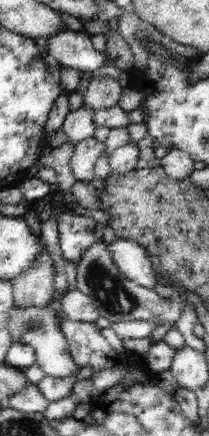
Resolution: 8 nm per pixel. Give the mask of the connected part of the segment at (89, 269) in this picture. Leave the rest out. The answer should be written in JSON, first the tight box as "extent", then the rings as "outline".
{"extent":[76,239,186,326],"outline":[[[98,239],[92,242],[92,246],[82,254],[77,264],[76,290],[87,294],[99,316],[107,318],[112,323],[142,320],[152,322],[155,326],[172,326],[180,319],[186,302],[183,295],[178,298],[162,297],[158,292],[126,279],[112,260],[107,243]]]}

